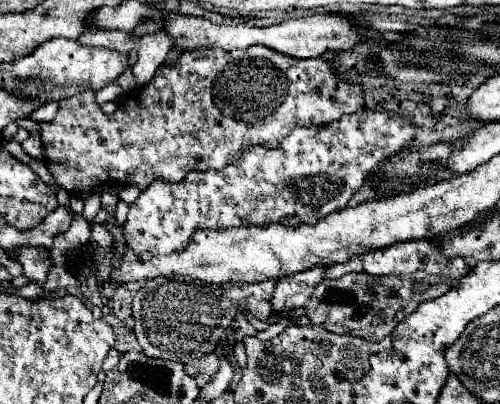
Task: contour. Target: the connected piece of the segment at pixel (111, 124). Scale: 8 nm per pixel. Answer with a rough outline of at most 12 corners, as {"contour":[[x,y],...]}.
{"contour":[[194,48],[40,124],[68,194],[144,190],[364,106],[326,58]]}

